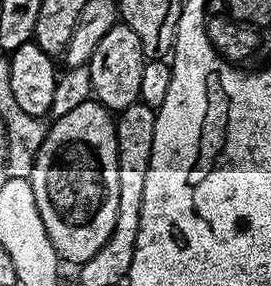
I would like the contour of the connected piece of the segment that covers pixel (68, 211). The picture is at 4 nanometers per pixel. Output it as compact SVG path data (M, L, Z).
M89 99L81 107L73 107L69 115L61 115L50 122L47 138L41 143L41 151L29 178L29 186L36 197L41 222L52 240L53 247L64 262L82 263L93 259L101 247L113 235L119 210L119 148L115 127L117 121L112 110Z

